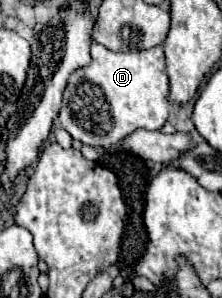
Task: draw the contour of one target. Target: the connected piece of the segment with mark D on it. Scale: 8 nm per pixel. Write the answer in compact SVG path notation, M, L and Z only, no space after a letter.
M93 41L91 63L71 73L57 119L73 139L91 147L109 147L137 129L161 129L169 113L169 79L161 45L145 51L115 53Z

